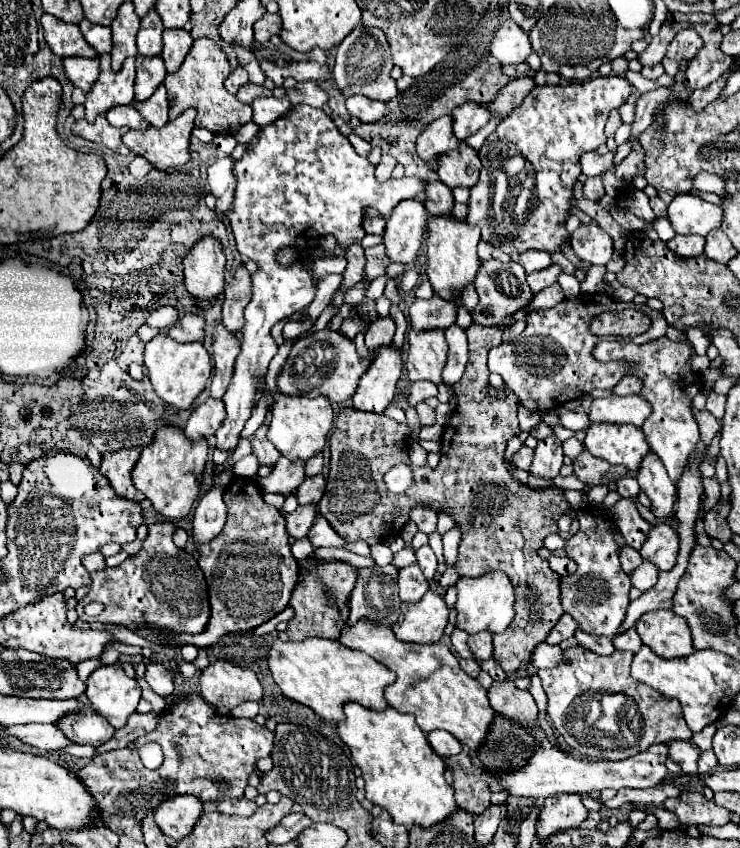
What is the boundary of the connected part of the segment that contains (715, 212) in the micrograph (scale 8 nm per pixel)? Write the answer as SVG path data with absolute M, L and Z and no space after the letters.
M679 194L669 204L669 220L677 234L707 236L723 222L723 210L695 194Z

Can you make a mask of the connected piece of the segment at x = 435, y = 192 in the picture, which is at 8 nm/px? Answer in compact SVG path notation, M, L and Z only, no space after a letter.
M431 180L431 182L427 184L423 202L425 202L427 212L429 212L431 216L451 214L453 204L455 204L451 190L447 190L447 186L443 186L443 182L439 182L439 180Z

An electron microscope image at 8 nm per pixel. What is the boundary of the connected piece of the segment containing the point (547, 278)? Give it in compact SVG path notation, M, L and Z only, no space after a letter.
M553 264L553 266L549 266L547 270L541 270L541 272L535 272L535 274L527 274L527 284L529 284L531 292L537 294L537 292L543 290L545 286L555 284L559 274L561 274L561 268L559 268L557 264Z

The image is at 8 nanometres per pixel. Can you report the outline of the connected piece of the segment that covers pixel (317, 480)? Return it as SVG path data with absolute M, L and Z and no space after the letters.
M321 474L313 478L305 478L305 482L297 490L297 500L299 504L317 504L323 492L325 492L325 478Z

